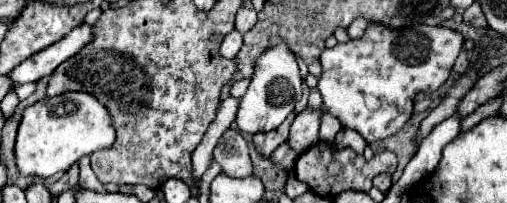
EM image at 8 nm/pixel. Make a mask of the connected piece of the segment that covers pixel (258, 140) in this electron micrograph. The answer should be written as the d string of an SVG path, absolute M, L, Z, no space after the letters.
M294 113L288 115L288 119L286 119L278 129L268 131L268 133L262 133L262 135L254 135L254 137L252 137L252 143L254 143L256 151L258 151L262 157L270 157L270 153L272 153L278 145L282 145L282 143L286 141L288 129L290 129L292 121L294 121Z

